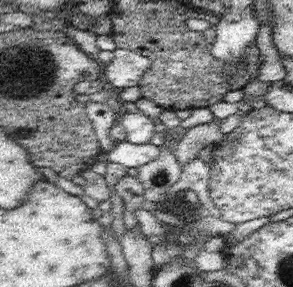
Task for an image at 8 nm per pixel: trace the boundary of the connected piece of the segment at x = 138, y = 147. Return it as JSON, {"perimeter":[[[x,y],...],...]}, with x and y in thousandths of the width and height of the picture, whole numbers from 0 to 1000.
{"perimeter":[[[451,491],[392,502],[392,516],[369,533],[375,561],[410,568],[437,585],[485,585],[512,564],[539,557],[553,509],[532,502],[464,502]]]}

